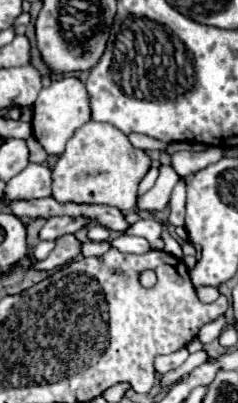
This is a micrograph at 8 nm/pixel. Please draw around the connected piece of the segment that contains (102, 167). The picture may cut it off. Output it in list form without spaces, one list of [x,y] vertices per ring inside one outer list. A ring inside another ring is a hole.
[[[87,122],[75,130],[65,152],[51,168],[51,196],[61,204],[105,204],[119,210],[135,210],[137,188],[149,168],[151,156],[145,150],[135,148],[121,130],[103,122]]]

